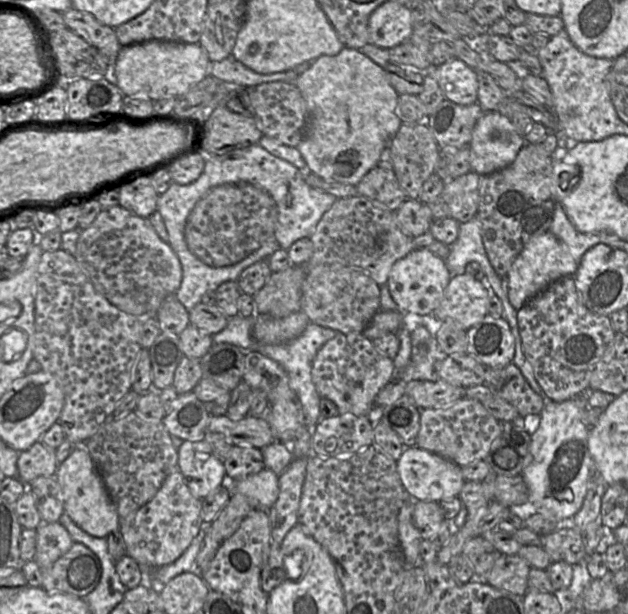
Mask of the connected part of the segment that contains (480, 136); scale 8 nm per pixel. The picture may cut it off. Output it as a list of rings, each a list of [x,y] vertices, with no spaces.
[[[485,111],[477,121],[468,145],[471,151],[471,170],[480,176],[500,171],[513,163],[526,143],[525,136],[515,128],[508,117],[498,111]]]

